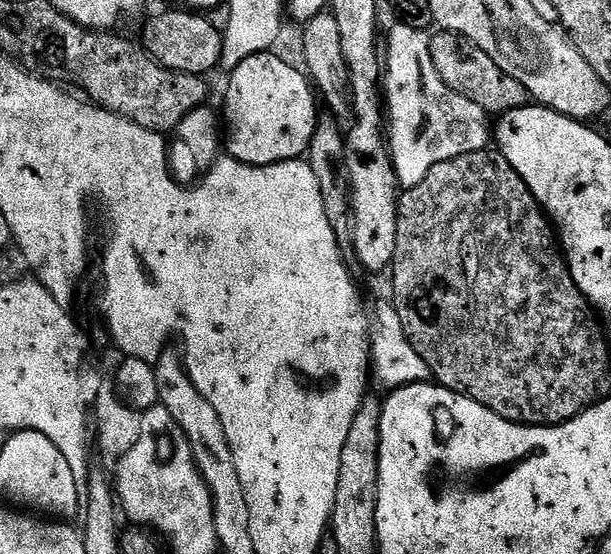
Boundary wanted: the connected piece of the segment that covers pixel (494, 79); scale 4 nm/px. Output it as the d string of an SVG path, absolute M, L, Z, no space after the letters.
M440 30L432 34L432 55L434 56L434 66L438 68L438 74L442 80L458 96L466 96L466 100L474 100L478 108L482 108L489 116L499 116L509 114L511 110L517 110L529 105L530 99L526 88L514 80L514 76L506 76L482 48L478 48L469 38L464 38L461 34L455 34L449 30Z

